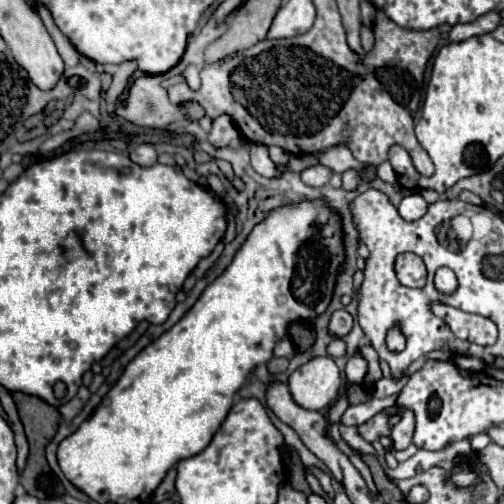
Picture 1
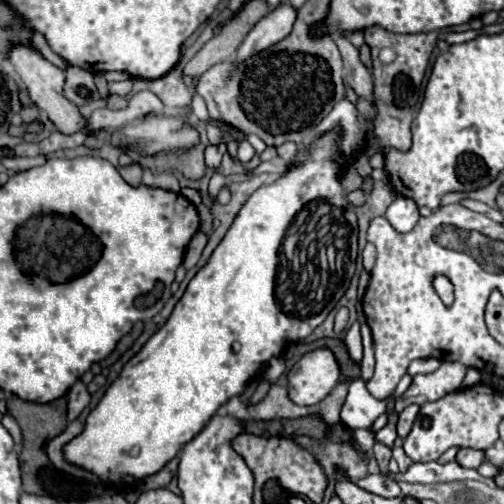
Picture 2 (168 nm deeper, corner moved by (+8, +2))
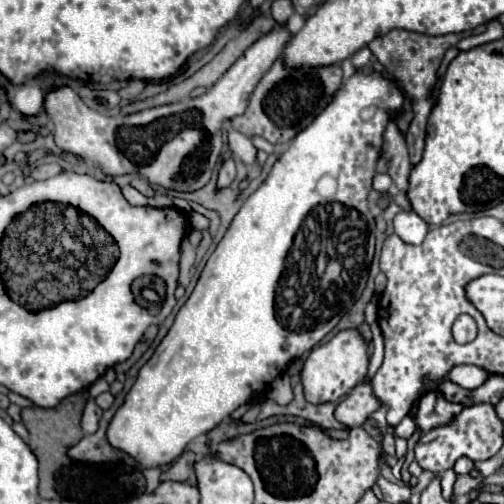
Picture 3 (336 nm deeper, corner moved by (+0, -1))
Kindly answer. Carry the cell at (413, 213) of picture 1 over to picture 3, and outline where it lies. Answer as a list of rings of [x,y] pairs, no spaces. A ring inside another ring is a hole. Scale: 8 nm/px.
[[[400,210],[394,218],[394,232],[408,244],[420,244],[428,232],[428,224],[414,210]]]

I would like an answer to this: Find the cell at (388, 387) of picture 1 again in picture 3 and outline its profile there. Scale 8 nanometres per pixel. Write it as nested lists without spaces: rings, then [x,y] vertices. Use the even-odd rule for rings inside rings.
[[[454,366],[446,374],[446,378],[450,378],[452,382],[456,382],[458,386],[462,386],[466,390],[474,390],[488,378],[488,372],[484,372],[478,366]]]

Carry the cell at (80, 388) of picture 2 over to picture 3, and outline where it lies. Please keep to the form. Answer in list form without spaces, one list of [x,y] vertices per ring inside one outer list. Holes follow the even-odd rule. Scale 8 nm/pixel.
[[[88,398],[84,414],[82,414],[82,430],[86,434],[94,434],[98,430],[98,420],[102,416],[102,408],[94,402],[94,398]]]

